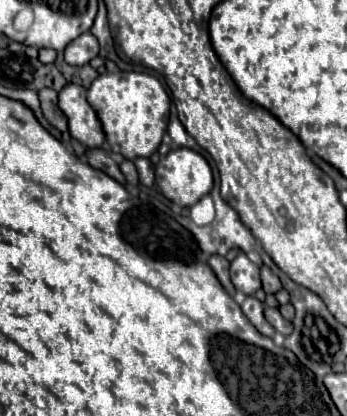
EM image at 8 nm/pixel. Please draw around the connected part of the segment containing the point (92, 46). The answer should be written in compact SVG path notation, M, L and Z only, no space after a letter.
M84 32L76 40L72 40L64 50L64 60L72 66L84 66L94 56L98 56L98 40L90 32Z

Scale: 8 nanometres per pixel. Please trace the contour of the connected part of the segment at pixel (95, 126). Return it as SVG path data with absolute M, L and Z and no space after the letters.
M68 82L58 92L58 108L68 118L68 130L72 138L80 140L84 146L90 148L104 144L104 132L96 112L86 100L86 88Z

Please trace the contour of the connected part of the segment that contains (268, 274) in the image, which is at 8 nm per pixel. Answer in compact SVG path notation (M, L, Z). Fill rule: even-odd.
M262 264L260 274L262 274L262 288L264 288L264 292L274 294L274 292L278 292L278 290L282 288L282 284L280 284L278 276L276 276L268 266L264 266L264 264Z

